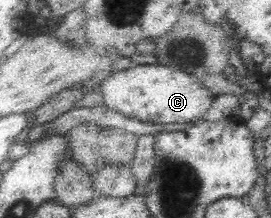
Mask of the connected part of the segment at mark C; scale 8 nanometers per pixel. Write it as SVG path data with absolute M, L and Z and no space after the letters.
M161 64L136 65L102 76L99 89L103 93L102 106L121 114L153 124L164 124L171 128L191 123L195 118L204 116L214 102L216 94L201 84L195 75L183 70L173 70Z

